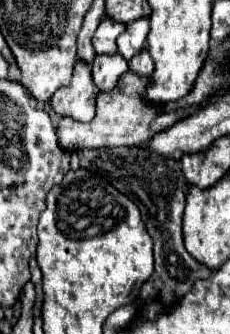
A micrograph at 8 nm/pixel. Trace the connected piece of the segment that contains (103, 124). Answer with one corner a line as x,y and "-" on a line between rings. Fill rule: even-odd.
127,72
121,76
117,88
113,92
99,92
97,94
97,114
91,122
81,124
69,118
61,118
57,136
63,150
83,150
83,148
101,148
101,146
133,146
133,144
147,144
157,132
173,126
177,120
187,116
189,110
173,110
163,112
163,108
155,104
147,104
145,88
149,84
149,76
139,76

